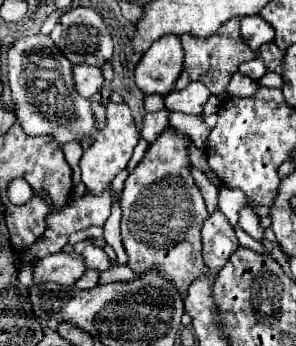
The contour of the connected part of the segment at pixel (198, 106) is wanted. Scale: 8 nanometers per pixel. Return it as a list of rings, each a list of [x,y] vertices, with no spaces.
[[[191,82],[183,90],[171,90],[169,94],[165,94],[165,106],[173,112],[201,116],[203,106],[205,106],[209,96],[211,96],[211,92],[205,88],[205,84]]]

